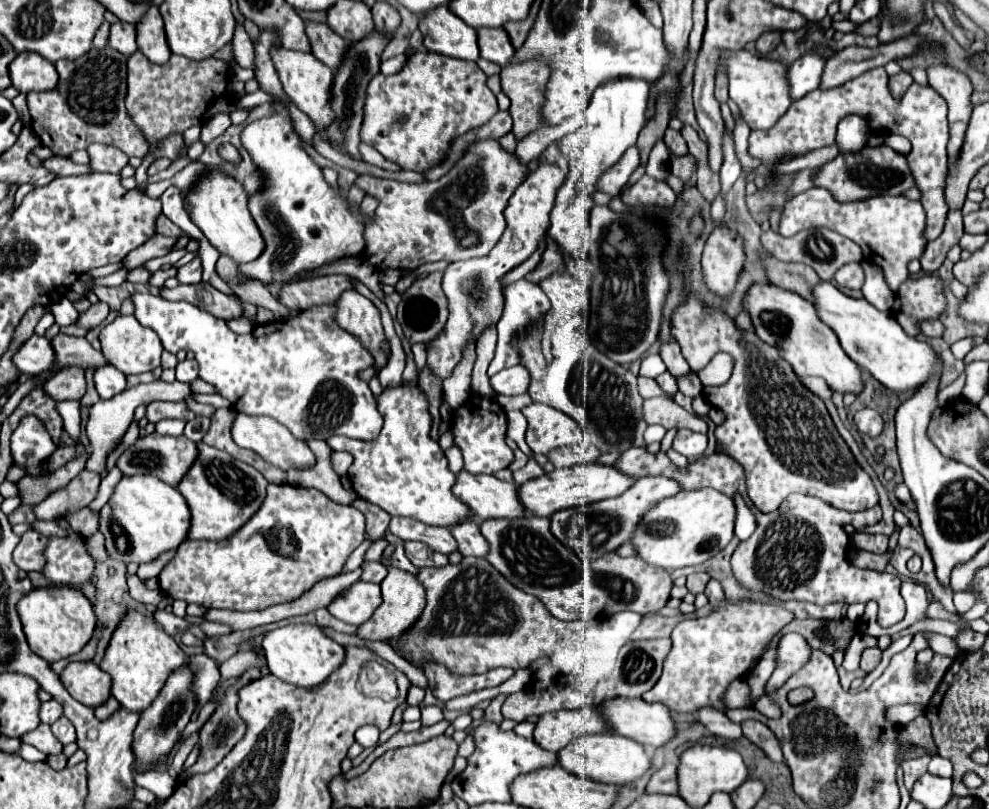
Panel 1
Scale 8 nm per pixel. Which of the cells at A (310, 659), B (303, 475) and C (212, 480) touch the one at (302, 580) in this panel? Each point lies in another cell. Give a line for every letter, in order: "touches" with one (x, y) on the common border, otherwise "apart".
A: apart
B: touches (319, 492)
C: touches (240, 526)

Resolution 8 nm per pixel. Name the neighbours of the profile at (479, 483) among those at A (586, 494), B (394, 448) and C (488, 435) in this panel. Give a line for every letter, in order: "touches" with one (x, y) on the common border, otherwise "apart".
A: touches (521, 501)
B: touches (461, 499)
C: touches (477, 473)

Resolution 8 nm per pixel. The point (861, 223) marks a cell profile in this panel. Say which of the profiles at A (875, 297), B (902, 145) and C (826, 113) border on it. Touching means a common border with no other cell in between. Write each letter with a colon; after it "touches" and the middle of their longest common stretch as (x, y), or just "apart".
A: touches (882, 273)
B: apart
C: touches (925, 221)

